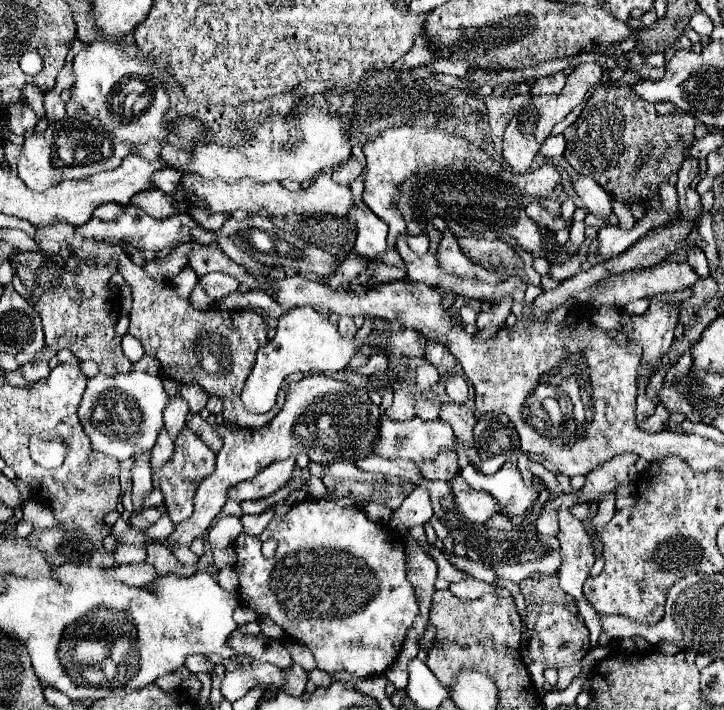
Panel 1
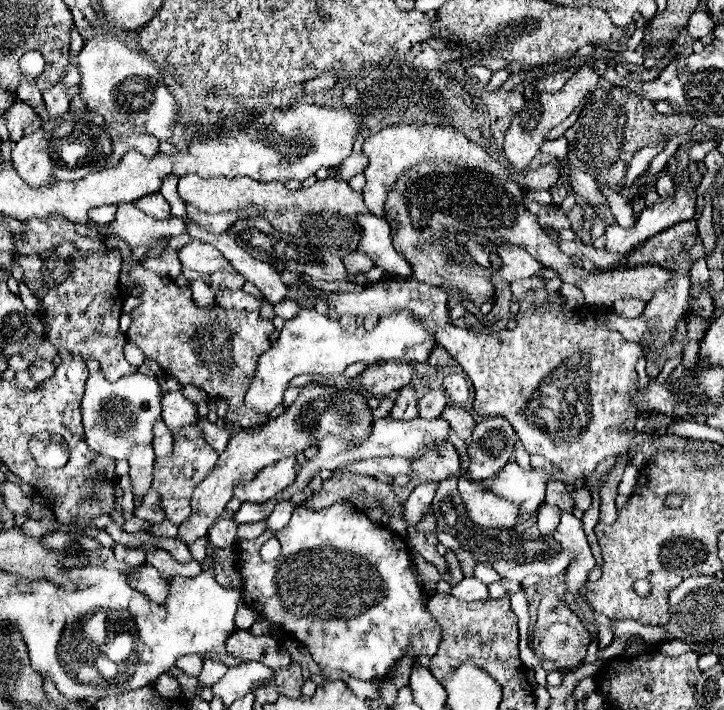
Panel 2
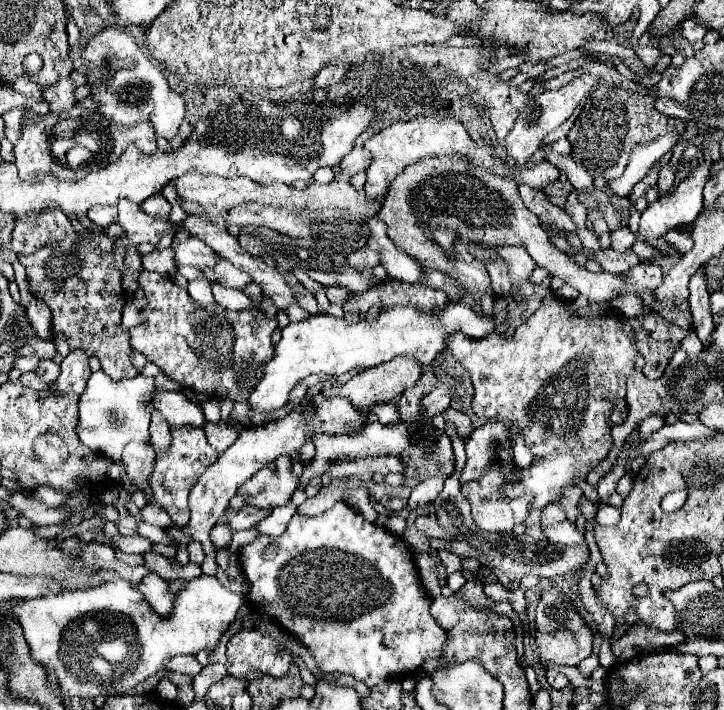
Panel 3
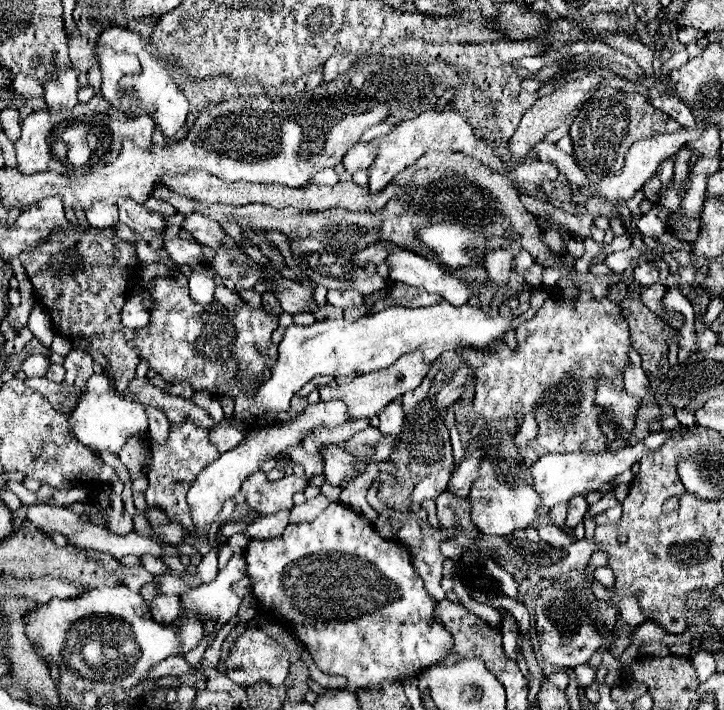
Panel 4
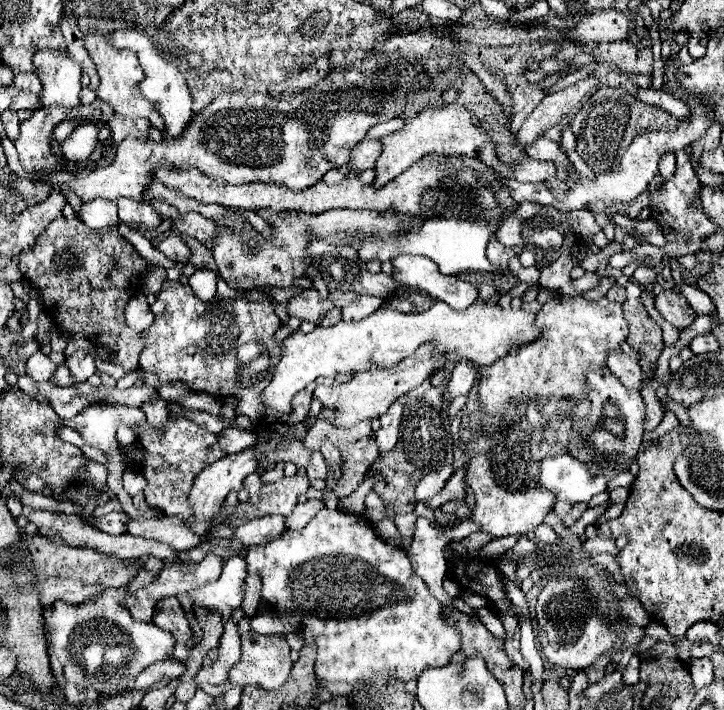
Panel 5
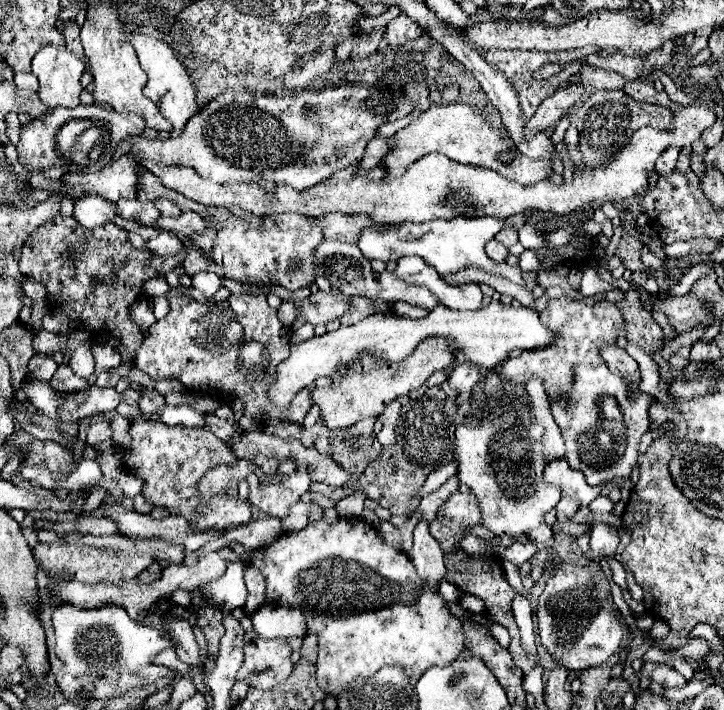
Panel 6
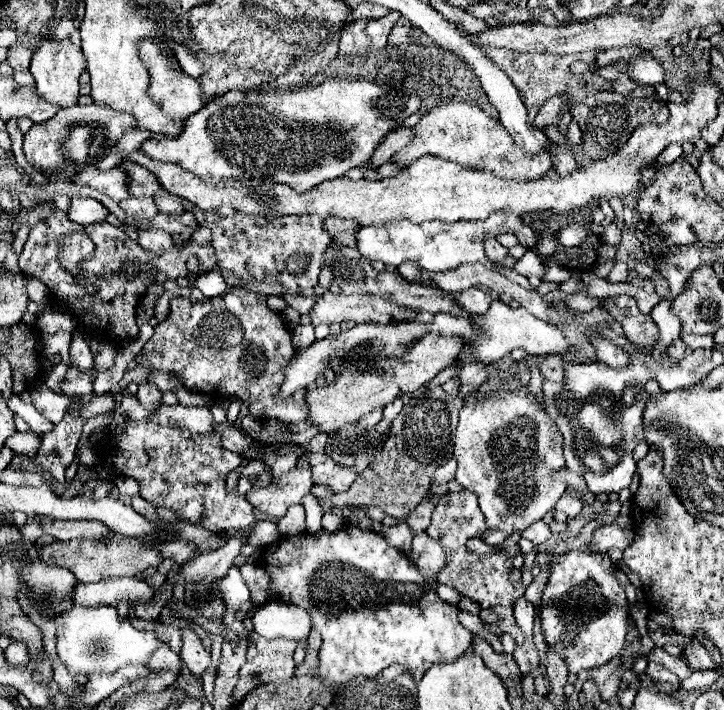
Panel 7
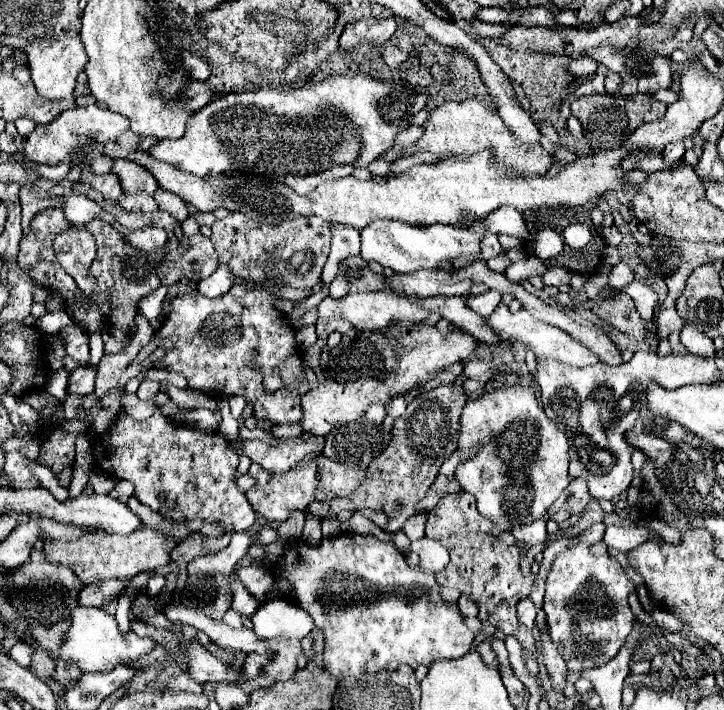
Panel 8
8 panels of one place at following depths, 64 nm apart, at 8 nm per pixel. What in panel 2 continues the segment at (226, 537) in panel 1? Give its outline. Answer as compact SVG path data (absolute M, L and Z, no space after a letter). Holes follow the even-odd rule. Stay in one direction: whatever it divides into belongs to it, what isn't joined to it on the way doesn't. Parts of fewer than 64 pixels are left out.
M232 518L218 520L210 530L208 530L208 542L214 548L232 548L236 542L238 534L238 524Z

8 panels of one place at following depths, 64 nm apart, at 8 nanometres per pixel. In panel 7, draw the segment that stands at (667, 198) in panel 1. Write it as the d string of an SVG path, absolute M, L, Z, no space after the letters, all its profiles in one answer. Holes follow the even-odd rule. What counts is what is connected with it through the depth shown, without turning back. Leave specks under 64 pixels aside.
M670 144L670 146L656 158L656 170L664 168L664 166L670 166L680 154L682 154L682 146L680 146L680 144Z

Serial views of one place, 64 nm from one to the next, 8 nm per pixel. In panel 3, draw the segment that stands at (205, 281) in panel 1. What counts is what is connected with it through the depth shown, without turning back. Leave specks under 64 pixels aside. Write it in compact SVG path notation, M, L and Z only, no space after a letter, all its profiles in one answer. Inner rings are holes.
M220 260L216 264L214 278L216 278L214 282L220 282L220 284L224 284L228 288L236 288L236 290L242 290L250 282L250 278L244 272L230 268L230 262L226 262L226 260Z

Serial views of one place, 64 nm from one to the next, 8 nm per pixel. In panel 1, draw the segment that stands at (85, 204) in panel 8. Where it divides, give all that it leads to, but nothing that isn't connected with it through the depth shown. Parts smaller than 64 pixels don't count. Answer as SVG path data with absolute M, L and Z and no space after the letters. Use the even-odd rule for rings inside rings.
M102 204L102 206L98 206L96 210L94 210L94 216L96 218L100 218L100 220L114 220L114 218L118 218L118 214L122 214L122 210L124 210L124 206L122 204Z

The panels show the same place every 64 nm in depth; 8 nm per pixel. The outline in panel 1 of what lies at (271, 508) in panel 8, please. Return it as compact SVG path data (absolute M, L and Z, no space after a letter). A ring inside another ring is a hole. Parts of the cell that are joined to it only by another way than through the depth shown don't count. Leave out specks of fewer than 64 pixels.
M288 458L286 462L274 462L274 464L266 466L252 480L238 482L236 486L232 486L228 490L228 500L238 500L238 502L258 500L258 498L266 498L266 496L274 494L290 480L294 466L296 466L296 462L292 458Z

